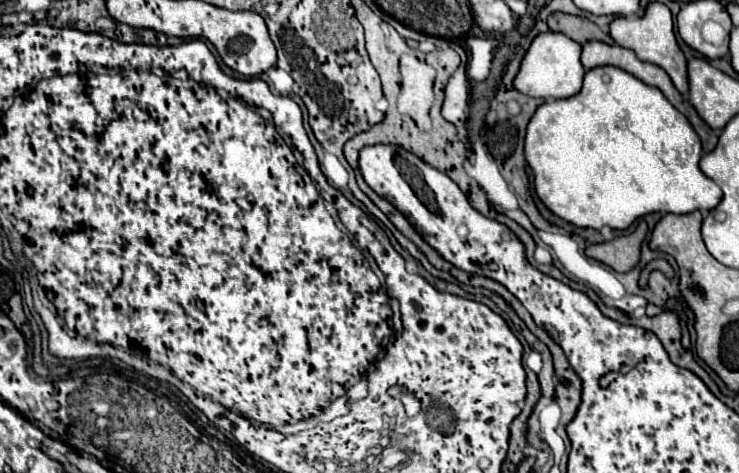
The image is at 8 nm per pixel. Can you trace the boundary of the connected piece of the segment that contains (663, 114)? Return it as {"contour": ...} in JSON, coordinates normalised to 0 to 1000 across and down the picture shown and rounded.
{"contour":[[[808,140],[808,144],[794,148],[792,165],[789,165],[789,182],[786,182],[786,190],[778,203],[762,207],[762,211],[740,211],[724,233],[721,249],[713,262],[710,334],[713,334],[713,347],[721,359],[721,372],[724,372],[721,389],[724,389],[724,406],[729,414],[729,423],[748,452],[754,452],[756,461],[762,461],[762,465],[767,465],[767,469],[773,469],[778,478],[786,478],[786,482],[813,486],[816,478],[824,478],[829,486],[848,486],[862,461],[867,461],[873,452],[881,452],[881,448],[930,452],[930,448],[938,448],[938,444],[965,444],[973,431],[976,414],[978,414],[976,397],[946,359],[949,296],[946,296],[943,279],[935,271],[932,254],[919,233],[913,233],[913,224],[894,199],[894,190],[889,190],[884,182],[876,182],[873,173],[862,169],[859,161],[854,161],[851,152],[846,152],[840,144],[829,144],[829,140]]]}

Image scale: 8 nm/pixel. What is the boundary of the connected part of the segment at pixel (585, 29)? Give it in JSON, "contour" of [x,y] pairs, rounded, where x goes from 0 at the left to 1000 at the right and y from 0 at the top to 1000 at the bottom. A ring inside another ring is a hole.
{"contour":[[[751,25],[748,34],[743,34],[740,51],[743,51],[743,63],[746,68],[759,68],[759,72],[770,76],[773,85],[781,85],[783,93],[797,89],[797,85],[811,85],[811,89],[821,89],[821,93],[829,89],[824,72],[813,68],[794,38],[781,38],[781,34],[773,34],[773,30]]]}

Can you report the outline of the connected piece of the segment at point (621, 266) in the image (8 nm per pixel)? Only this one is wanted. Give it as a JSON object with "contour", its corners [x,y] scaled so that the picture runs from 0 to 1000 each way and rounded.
{"contour":[[[867,465],[859,482],[859,490],[848,499],[838,499],[829,512],[816,516],[800,516],[792,537],[802,550],[811,550],[821,562],[827,562],[832,575],[851,575],[865,558],[865,533],[867,512],[876,495],[876,474]]]}

